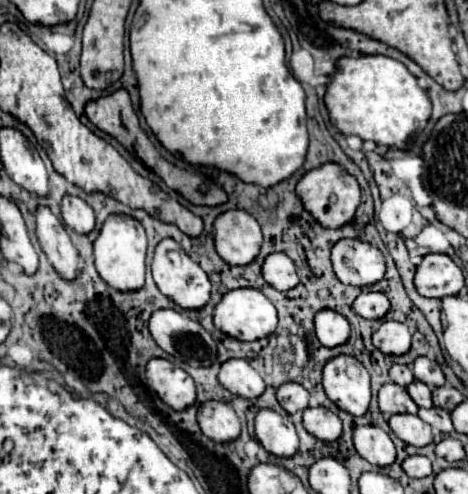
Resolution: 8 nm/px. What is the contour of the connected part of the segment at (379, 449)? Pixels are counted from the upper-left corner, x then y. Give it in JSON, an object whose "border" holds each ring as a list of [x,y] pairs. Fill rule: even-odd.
{"border":[[[355,426],[353,444],[357,452],[373,466],[389,466],[395,460],[395,446],[379,426]]]}

